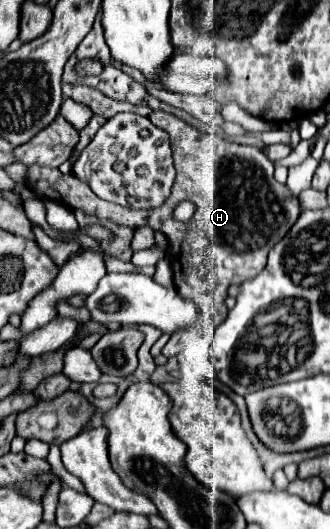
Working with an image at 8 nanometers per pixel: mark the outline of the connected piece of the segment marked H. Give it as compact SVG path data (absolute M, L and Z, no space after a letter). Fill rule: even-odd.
M152 112L148 118L152 120L154 126L164 128L170 134L174 164L176 164L176 172L178 172L172 196L160 208L130 210L130 208L110 204L106 200L96 198L92 194L92 190L80 178L76 178L74 174L66 176L56 168L30 166L26 182L42 200L50 198L50 200L66 204L68 208L82 208L90 214L96 214L100 218L112 218L116 224L124 224L124 226L130 226L130 228L132 226L138 228L138 226L148 222L150 228L154 228L156 232L162 232L168 238L166 258L168 258L172 272L174 272L176 290L180 292L180 296L196 300L196 304L200 304L204 310L210 308L210 312L214 314L216 326L218 326L226 320L226 314L228 314L228 308L224 304L224 300L228 296L228 286L242 284L244 280L252 280L254 276L258 276L264 270L266 256L268 256L270 248L276 242L280 242L288 234L288 230L296 224L298 216L302 214L302 206L300 206L298 198L288 190L286 184L280 184L280 182L274 180L274 164L260 148L242 146L242 144L230 142L226 138L220 138L216 134L200 132L200 130L192 128L190 124L186 124L184 120L180 120L180 118L176 118L174 114L168 114L168 112ZM182 200L188 200L196 206L196 212L188 222L178 222L178 220L172 218L172 210Z

